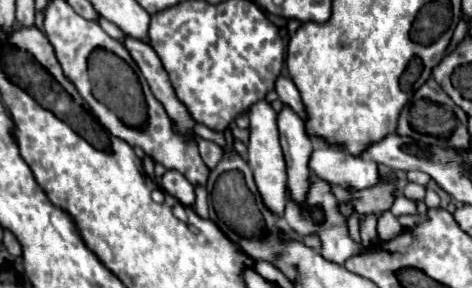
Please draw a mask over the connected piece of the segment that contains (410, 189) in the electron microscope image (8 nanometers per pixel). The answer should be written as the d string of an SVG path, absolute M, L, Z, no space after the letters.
M408 183L404 187L404 195L412 201L422 201L424 195L426 195L426 187L424 185L418 185L418 183Z

